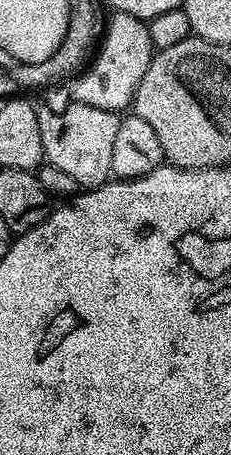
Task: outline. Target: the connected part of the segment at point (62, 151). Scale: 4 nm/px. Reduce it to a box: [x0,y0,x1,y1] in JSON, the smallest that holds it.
[38,102,122,188]

